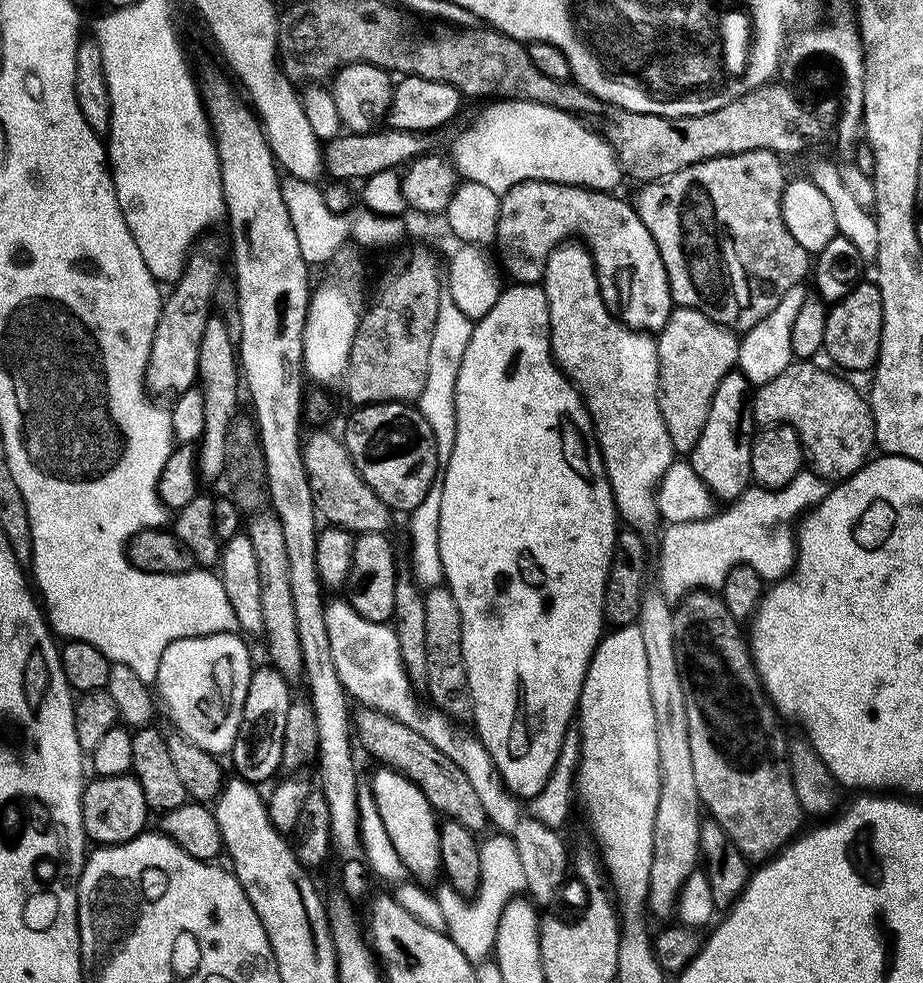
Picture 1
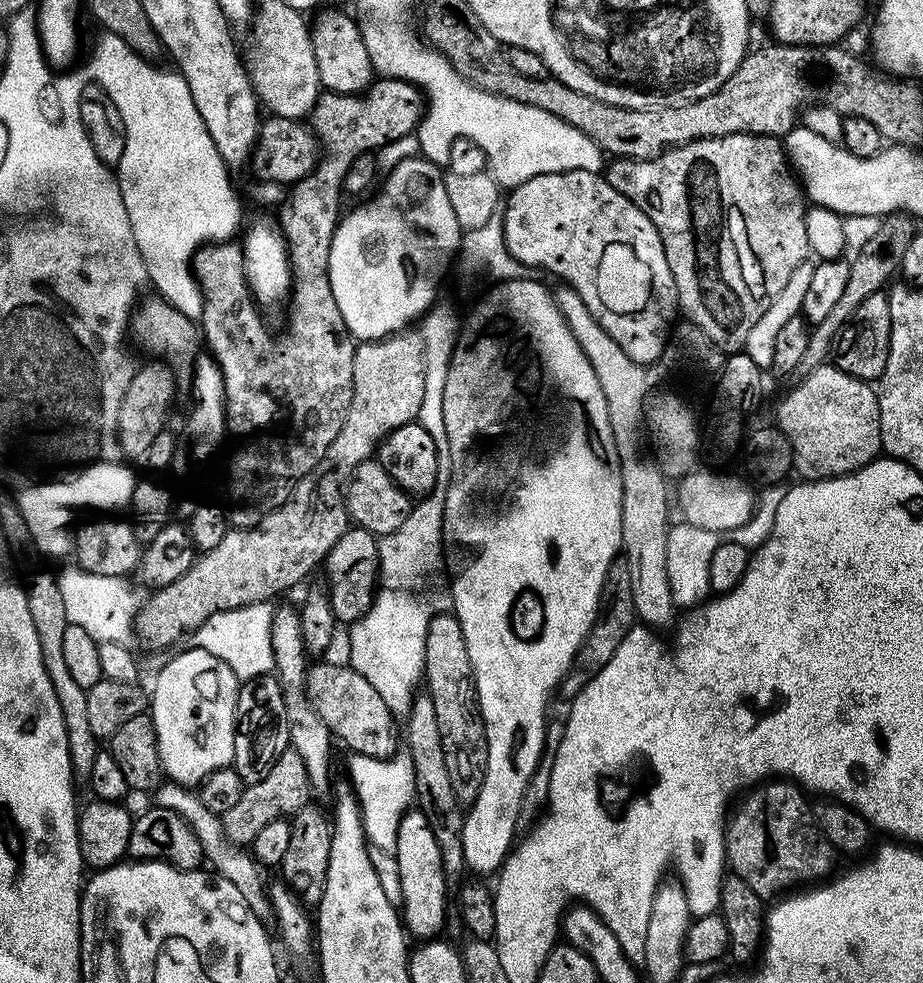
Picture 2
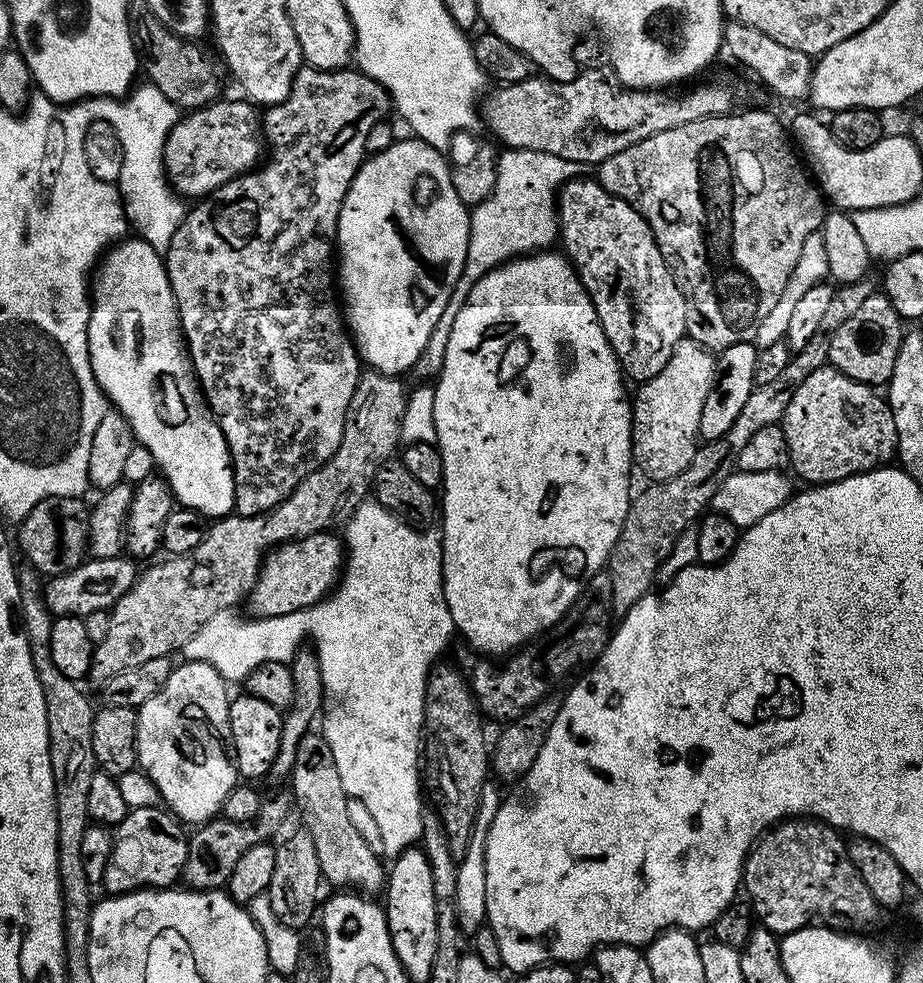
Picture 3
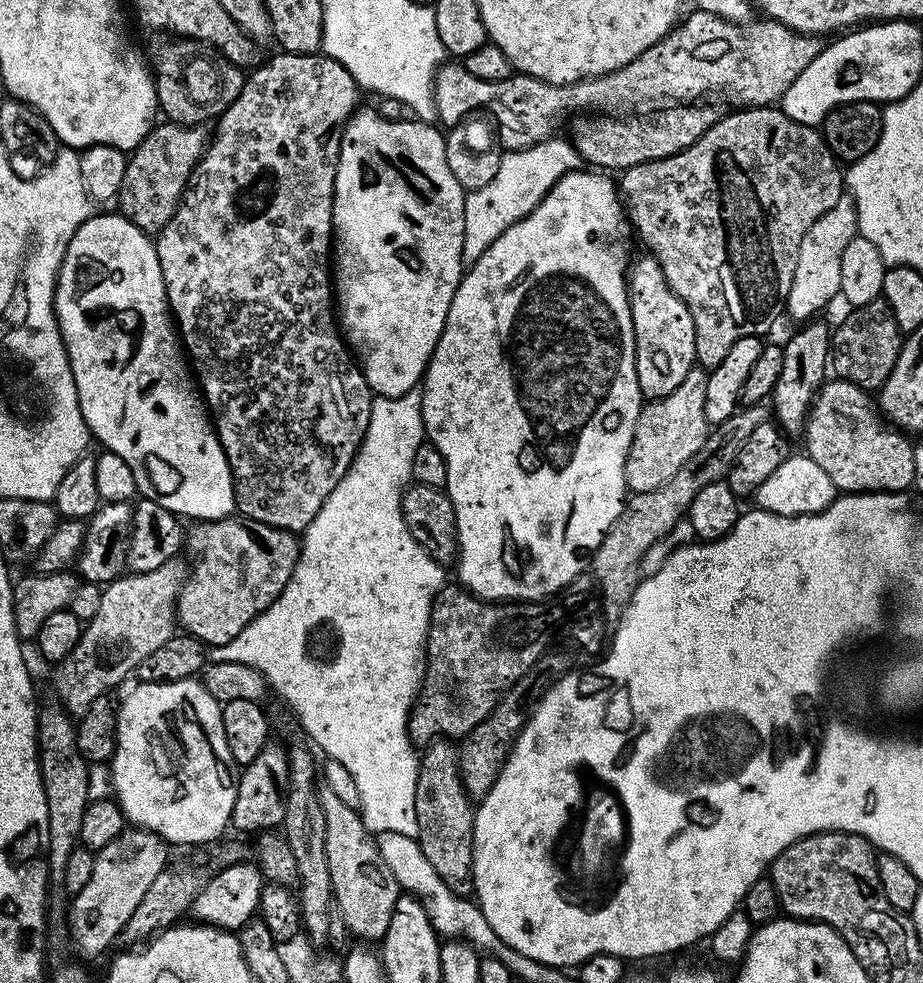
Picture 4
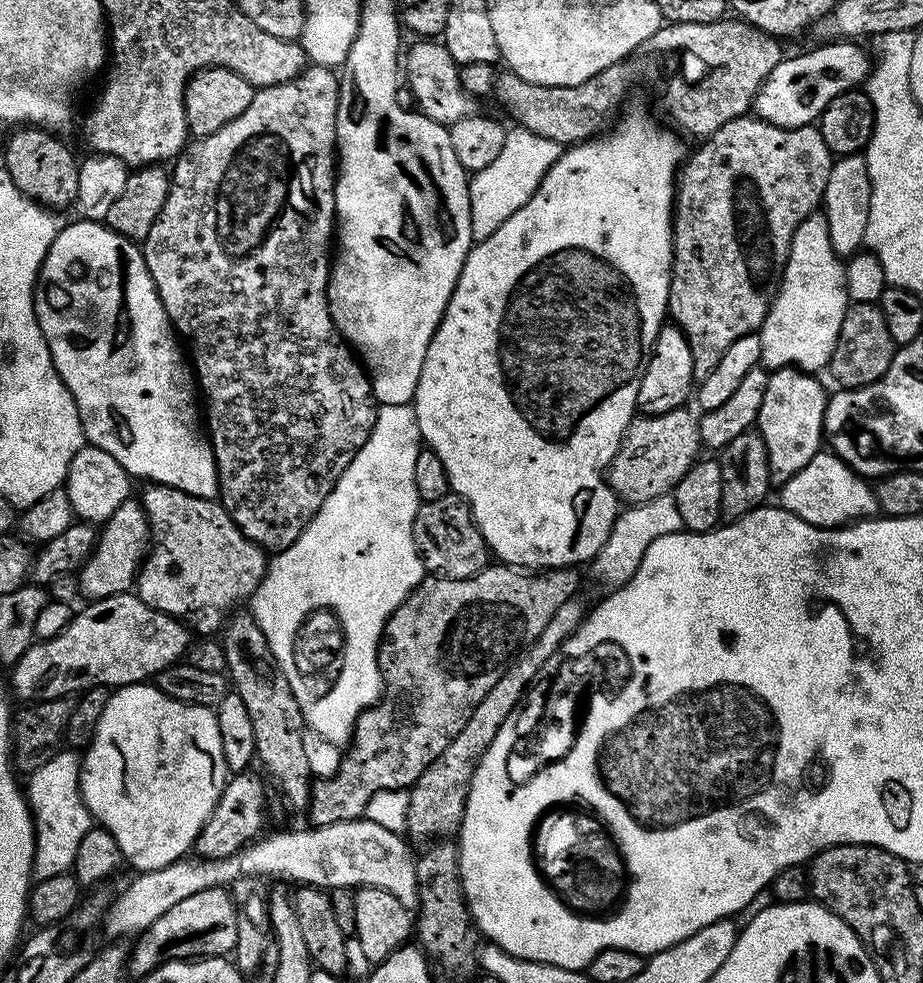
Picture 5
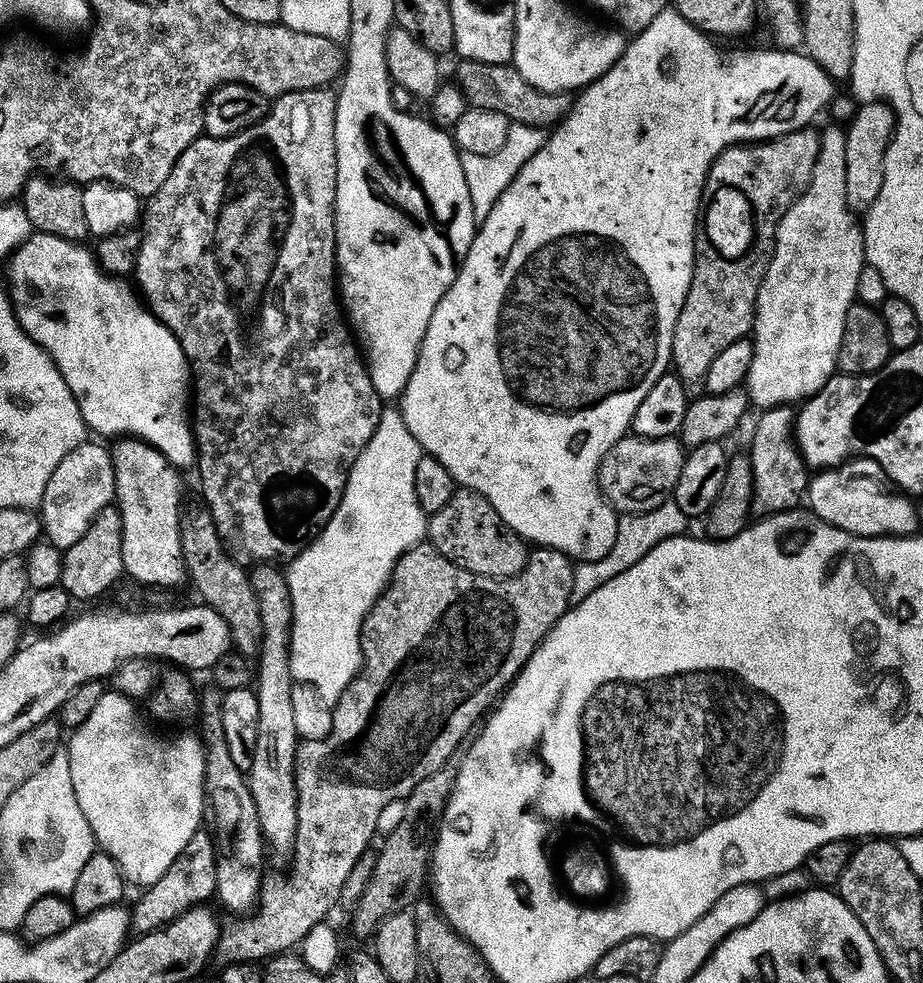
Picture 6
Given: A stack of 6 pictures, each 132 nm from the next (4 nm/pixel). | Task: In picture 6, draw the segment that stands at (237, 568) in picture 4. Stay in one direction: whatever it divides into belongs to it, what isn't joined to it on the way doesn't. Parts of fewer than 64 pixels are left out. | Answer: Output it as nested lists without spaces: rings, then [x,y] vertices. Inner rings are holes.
[[[120,438],[113,444],[116,445],[111,445],[110,451],[112,453],[112,465],[114,466],[114,486],[116,487],[114,503],[122,514],[122,562],[124,563],[125,573],[127,573],[129,577],[132,575],[138,583],[149,584],[152,588],[176,588],[180,583],[185,583],[186,580],[184,560],[180,556],[182,554],[182,538],[180,537],[180,517],[182,515],[182,509],[180,509],[180,503],[184,500],[184,484],[180,481],[181,473],[153,444],[148,444],[144,440],[137,438]]]

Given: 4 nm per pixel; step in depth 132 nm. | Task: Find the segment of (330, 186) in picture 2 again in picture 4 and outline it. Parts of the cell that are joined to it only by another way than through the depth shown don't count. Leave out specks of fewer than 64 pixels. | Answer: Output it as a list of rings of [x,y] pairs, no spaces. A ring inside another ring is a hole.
[[[281,51],[280,56],[276,56],[269,62],[265,68],[257,67],[256,73],[253,76],[249,75],[245,79],[242,90],[238,94],[238,98],[234,98],[234,102],[221,114],[215,121],[214,135],[211,137],[210,143],[204,150],[204,155],[200,157],[200,161],[196,164],[196,169],[192,172],[192,177],[188,179],[188,186],[184,189],[184,199],[176,208],[175,214],[170,218],[170,222],[166,222],[166,226],[155,237],[156,253],[158,254],[158,262],[162,266],[162,278],[164,279],[164,293],[168,296],[168,307],[174,317],[174,323],[178,329],[178,335],[182,341],[183,347],[186,349],[187,359],[190,361],[191,367],[194,369],[195,379],[198,381],[198,387],[208,405],[210,419],[216,430],[216,437],[220,440],[222,450],[226,454],[226,462],[230,466],[230,474],[232,475],[232,485],[236,491],[236,506],[239,515],[245,521],[251,522],[253,525],[265,524],[271,528],[281,528],[293,534],[303,533],[305,528],[310,526],[310,522],[314,522],[314,518],[318,514],[318,510],[322,510],[322,506],[326,502],[326,498],[330,498],[330,494],[334,490],[334,486],[338,486],[338,482],[348,473],[348,467],[352,465],[352,460],[356,456],[356,451],[360,449],[360,443],[364,441],[364,435],[368,429],[370,422],[370,414],[372,413],[372,402],[374,393],[369,388],[364,373],[357,361],[354,359],[353,353],[350,351],[339,327],[337,317],[334,315],[334,284],[330,279],[330,249],[334,244],[332,234],[332,199],[334,198],[334,164],[328,160],[328,143],[343,129],[351,118],[353,112],[357,111],[358,105],[361,103],[361,89],[358,87],[356,80],[352,74],[346,70],[346,66],[342,66],[334,58],[323,54],[309,54],[303,56],[297,52]]]

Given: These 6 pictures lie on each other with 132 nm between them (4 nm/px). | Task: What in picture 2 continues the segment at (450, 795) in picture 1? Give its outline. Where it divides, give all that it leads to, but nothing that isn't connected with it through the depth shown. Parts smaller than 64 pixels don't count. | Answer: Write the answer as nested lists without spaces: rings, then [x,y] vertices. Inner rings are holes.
[[[324,662],[309,663],[303,690],[318,718],[322,718],[333,737],[337,741],[344,740],[345,746],[356,756],[373,756],[378,760],[386,760],[397,754],[397,721],[386,702],[382,702],[382,694],[378,694],[378,690],[374,690],[374,686],[370,686],[370,682],[366,682],[366,678],[362,678],[362,674],[358,674],[351,663],[320,663]]]

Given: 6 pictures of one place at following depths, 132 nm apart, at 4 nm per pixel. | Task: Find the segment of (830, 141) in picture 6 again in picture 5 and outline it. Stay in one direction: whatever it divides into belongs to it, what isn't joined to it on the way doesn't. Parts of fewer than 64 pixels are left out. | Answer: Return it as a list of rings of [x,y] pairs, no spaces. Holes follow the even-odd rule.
[[[823,214],[808,216],[800,223],[798,230],[794,230],[780,287],[772,297],[772,305],[768,308],[764,325],[758,333],[762,342],[760,364],[763,367],[769,370],[794,367],[813,374],[819,373],[819,368],[827,369],[834,346],[838,342],[838,330],[842,330],[842,318],[850,303],[844,265],[845,261],[836,253],[830,242],[830,230],[826,226],[826,218]]]

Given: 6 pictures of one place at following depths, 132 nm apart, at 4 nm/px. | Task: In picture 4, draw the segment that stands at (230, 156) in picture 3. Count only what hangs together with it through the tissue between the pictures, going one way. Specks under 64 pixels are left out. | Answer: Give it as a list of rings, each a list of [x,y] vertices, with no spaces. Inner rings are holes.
[[[157,123],[145,140],[132,149],[118,197],[119,215],[132,222],[138,230],[149,234],[159,234],[166,222],[170,222],[180,201],[184,199],[188,179],[210,143],[207,127],[163,123]]]

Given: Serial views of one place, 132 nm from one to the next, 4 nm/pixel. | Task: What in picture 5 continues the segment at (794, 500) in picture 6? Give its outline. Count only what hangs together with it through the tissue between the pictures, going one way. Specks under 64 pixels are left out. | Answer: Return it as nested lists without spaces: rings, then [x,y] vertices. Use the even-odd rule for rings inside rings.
[[[794,367],[775,369],[768,377],[766,395],[762,401],[762,410],[758,410],[755,427],[762,442],[766,442],[773,485],[779,486],[794,478],[802,466],[810,463],[810,458],[822,451],[826,440],[824,415],[829,393],[824,392],[823,386],[816,379],[813,373]]]

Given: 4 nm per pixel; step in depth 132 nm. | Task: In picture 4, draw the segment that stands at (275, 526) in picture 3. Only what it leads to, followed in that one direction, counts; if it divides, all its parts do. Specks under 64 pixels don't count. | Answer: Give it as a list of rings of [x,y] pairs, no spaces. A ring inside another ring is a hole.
[[[180,558],[168,560],[158,566],[158,570],[121,575],[103,589],[98,614],[83,625],[78,646],[74,646],[72,653],[54,668],[56,688],[60,691],[58,696],[69,713],[82,714],[100,696],[111,693],[111,688],[118,687],[128,675],[131,677],[142,658],[154,654],[158,646],[170,642],[170,638],[177,635],[176,599],[186,579],[186,564],[182,561]]]

